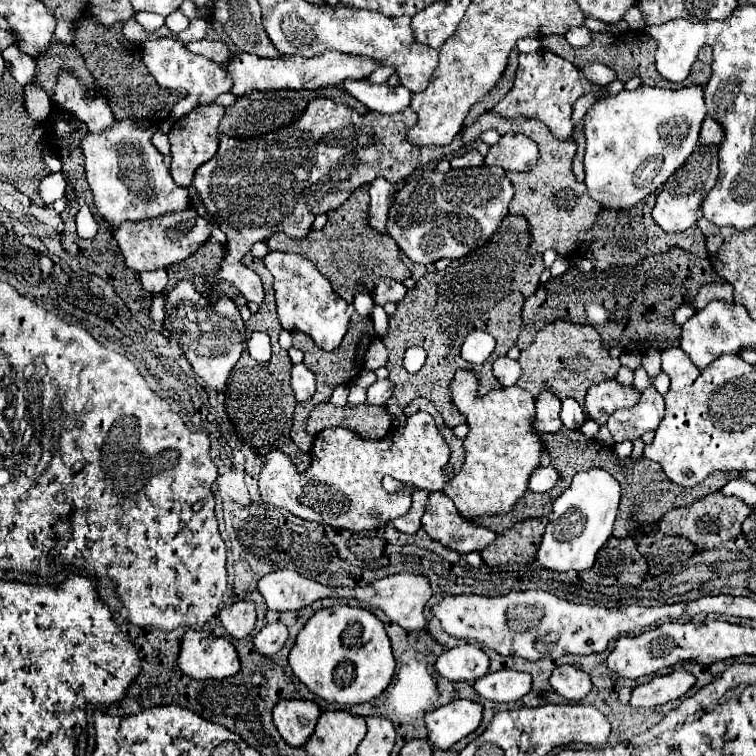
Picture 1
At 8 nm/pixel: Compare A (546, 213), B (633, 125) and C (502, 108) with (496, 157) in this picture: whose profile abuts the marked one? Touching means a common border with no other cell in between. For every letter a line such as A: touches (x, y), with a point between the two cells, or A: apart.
A: touches (537, 148)
B: apart
C: apart

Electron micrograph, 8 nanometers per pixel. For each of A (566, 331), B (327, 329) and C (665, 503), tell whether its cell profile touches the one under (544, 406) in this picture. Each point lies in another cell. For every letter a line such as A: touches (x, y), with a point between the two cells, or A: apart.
A: touches (551, 392)
B: apart
C: touches (550, 432)

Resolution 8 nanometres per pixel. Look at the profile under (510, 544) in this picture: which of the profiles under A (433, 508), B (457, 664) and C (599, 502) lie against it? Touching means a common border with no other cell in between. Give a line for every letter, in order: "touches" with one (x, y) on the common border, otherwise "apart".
A: touches (489, 543)
B: apart
C: touches (541, 539)

